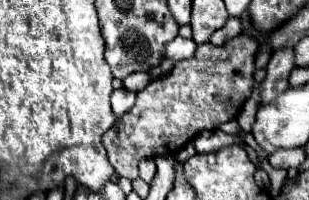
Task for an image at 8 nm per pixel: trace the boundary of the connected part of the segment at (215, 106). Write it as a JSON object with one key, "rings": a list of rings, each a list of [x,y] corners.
{"rings":[[[238,35],[222,47],[212,43],[198,45],[194,57],[178,61],[168,77],[152,79],[138,91],[134,107],[102,137],[116,173],[134,181],[142,159],[174,157],[200,131],[234,119],[252,93],[256,51],[258,43],[248,35]]]}

